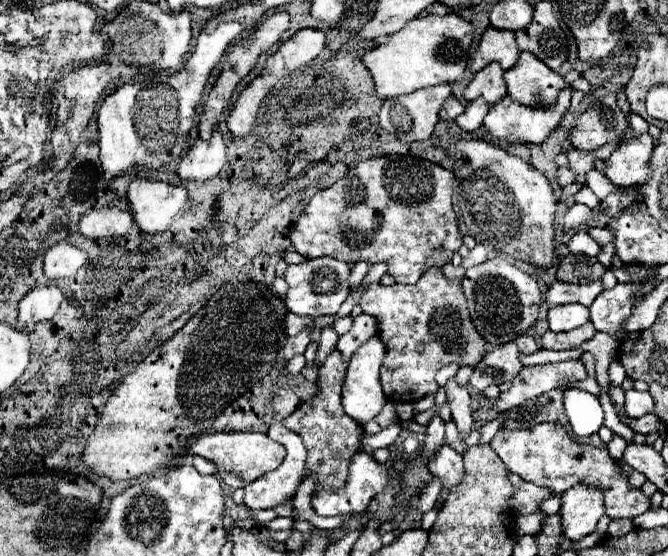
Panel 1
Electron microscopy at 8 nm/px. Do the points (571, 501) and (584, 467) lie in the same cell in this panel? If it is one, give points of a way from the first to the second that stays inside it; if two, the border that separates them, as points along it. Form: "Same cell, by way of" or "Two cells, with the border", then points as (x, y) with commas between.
Two cells, with the border (560, 494), (566, 492), (570, 487), (576, 486), (578, 483), (596, 484), (604, 490), (605, 514)

